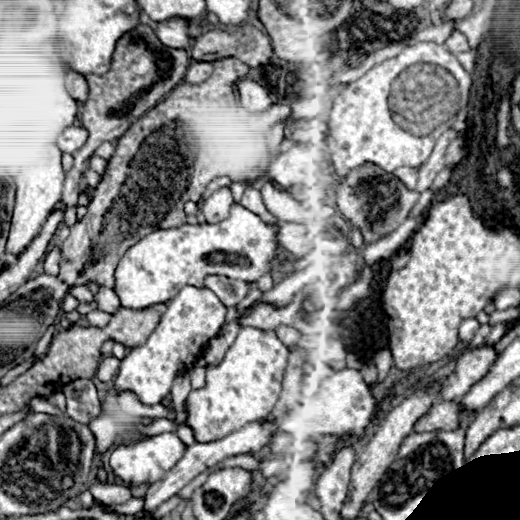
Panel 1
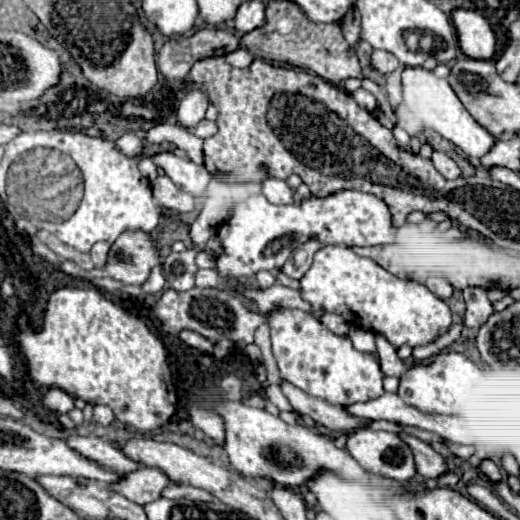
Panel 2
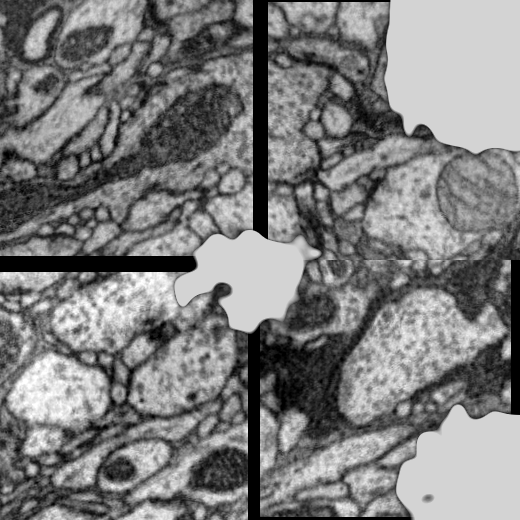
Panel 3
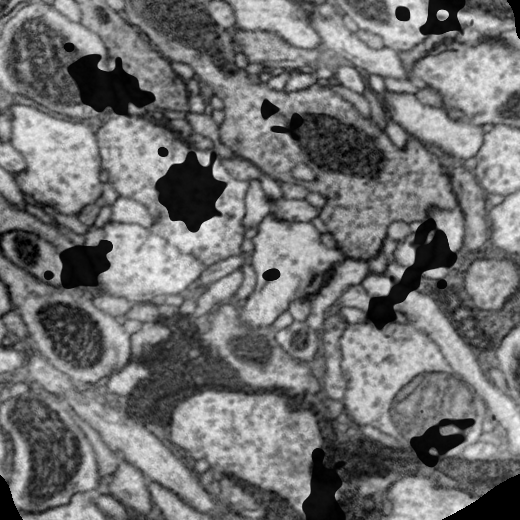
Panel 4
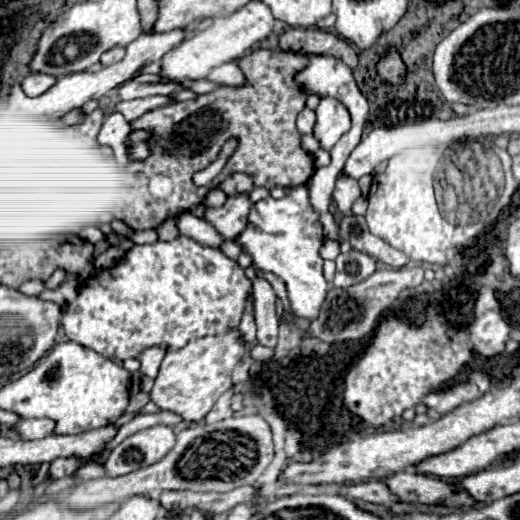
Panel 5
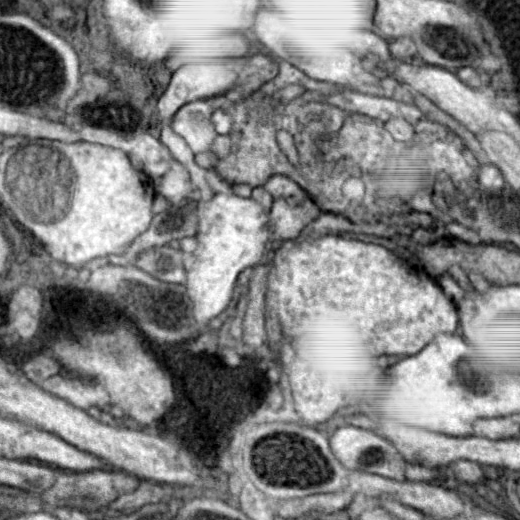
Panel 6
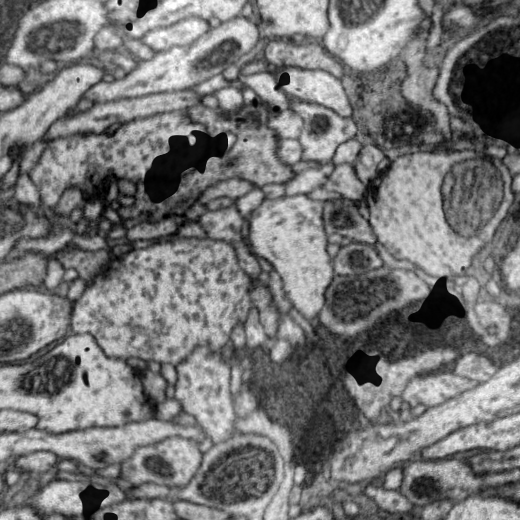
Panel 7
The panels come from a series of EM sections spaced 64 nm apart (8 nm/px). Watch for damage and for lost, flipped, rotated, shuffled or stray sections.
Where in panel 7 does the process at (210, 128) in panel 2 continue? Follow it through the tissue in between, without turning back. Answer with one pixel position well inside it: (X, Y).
(288, 124)

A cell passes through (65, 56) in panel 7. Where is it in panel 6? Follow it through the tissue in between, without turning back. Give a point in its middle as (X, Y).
(446, 37)

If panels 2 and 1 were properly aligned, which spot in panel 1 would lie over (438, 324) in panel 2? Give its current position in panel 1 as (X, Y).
(123, 398)

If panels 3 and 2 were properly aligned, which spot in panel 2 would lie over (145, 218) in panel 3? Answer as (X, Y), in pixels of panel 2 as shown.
(368, 230)

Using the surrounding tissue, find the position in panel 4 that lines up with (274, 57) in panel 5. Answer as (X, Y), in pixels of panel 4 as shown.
(437, 171)

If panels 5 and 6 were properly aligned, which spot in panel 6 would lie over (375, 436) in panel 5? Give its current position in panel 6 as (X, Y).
(148, 436)

